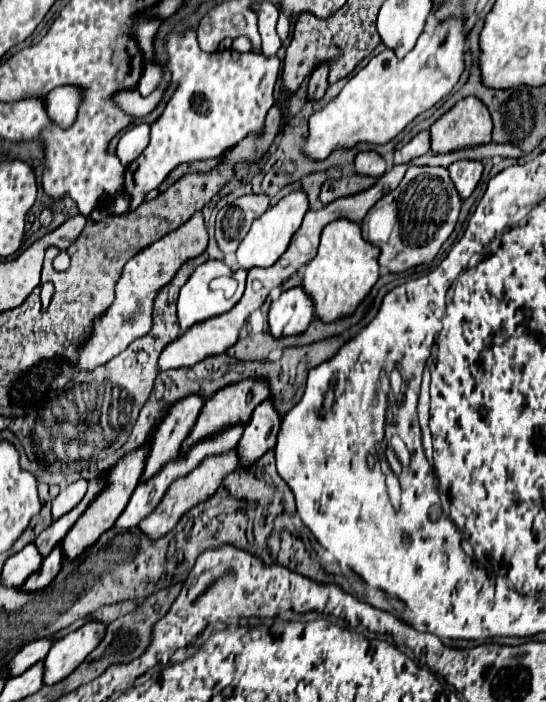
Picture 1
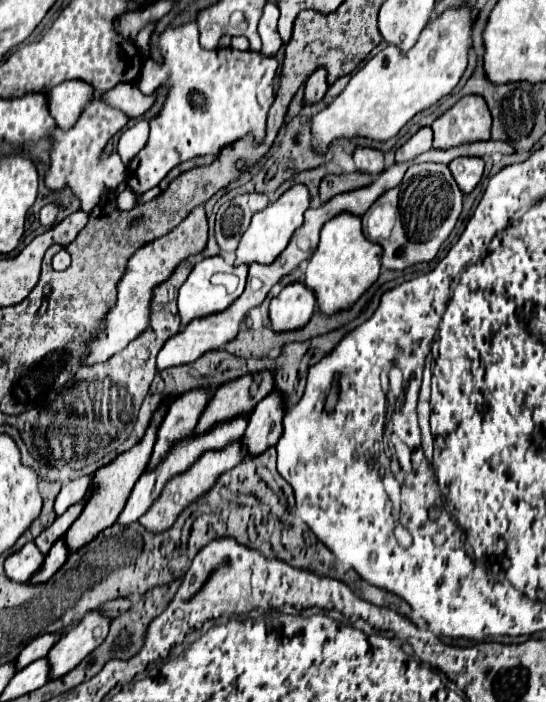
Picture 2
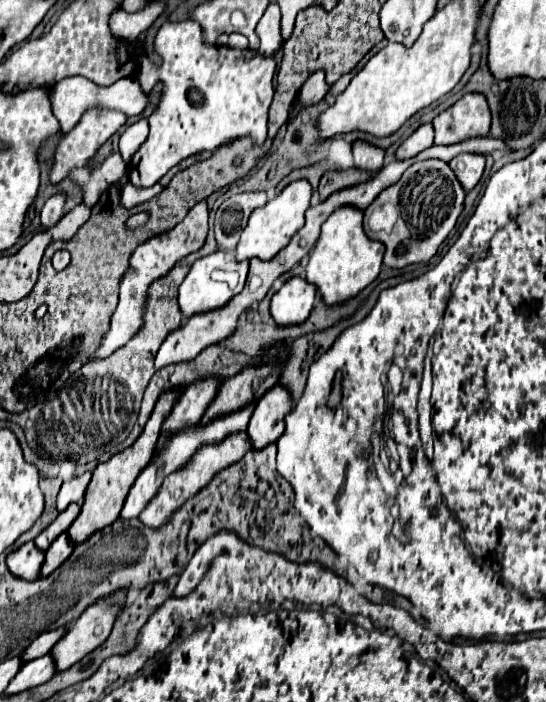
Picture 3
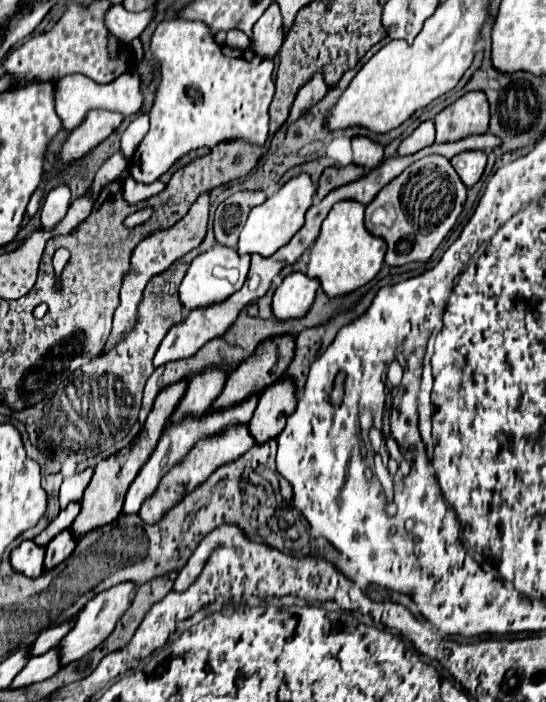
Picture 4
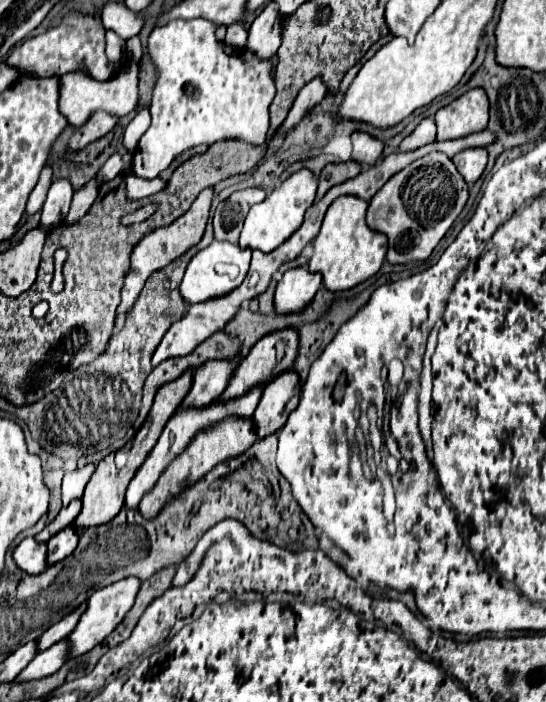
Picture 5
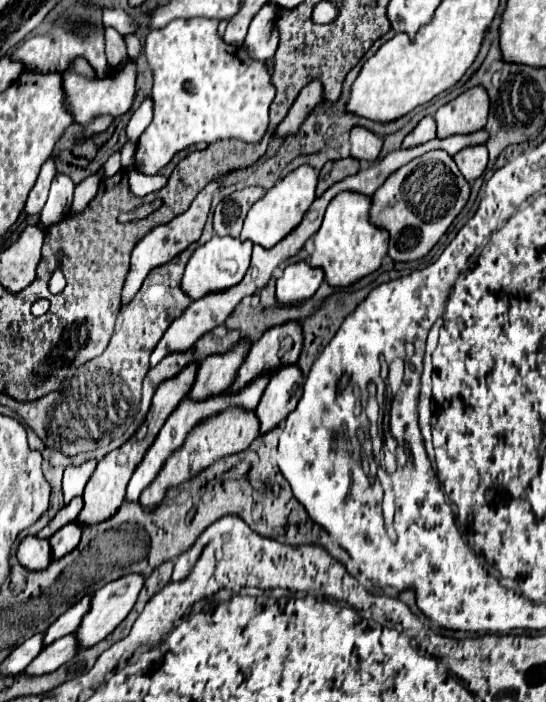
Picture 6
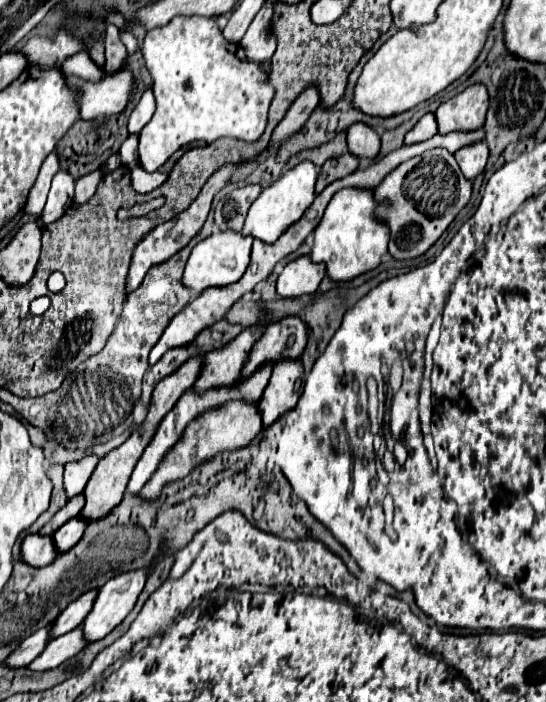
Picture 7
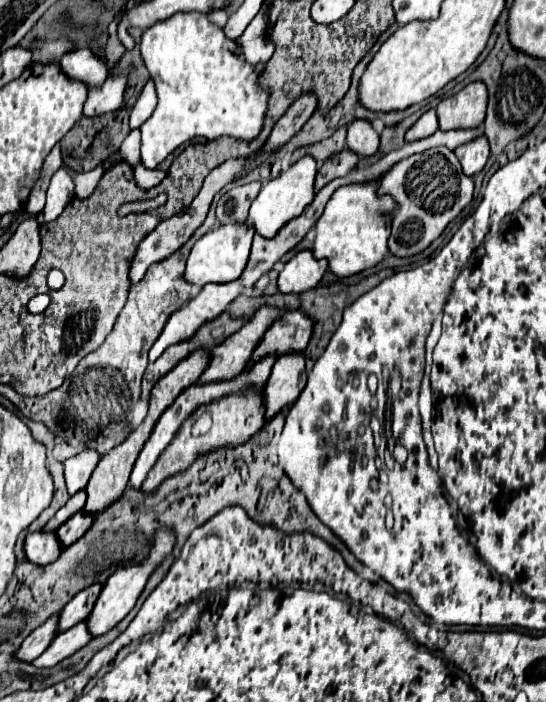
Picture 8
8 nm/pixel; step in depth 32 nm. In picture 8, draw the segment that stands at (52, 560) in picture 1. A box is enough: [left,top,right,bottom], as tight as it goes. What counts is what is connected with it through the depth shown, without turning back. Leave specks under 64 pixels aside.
[56,512,92,548]

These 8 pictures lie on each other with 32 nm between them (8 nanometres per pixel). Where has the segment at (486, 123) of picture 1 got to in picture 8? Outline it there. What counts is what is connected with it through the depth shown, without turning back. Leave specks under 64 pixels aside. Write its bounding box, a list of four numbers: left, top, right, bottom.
[436,82,488,130]

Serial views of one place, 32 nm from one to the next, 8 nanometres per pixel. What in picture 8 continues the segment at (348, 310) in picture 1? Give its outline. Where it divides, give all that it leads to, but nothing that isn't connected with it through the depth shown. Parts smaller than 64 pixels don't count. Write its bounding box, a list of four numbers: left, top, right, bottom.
[312,182,396,278]

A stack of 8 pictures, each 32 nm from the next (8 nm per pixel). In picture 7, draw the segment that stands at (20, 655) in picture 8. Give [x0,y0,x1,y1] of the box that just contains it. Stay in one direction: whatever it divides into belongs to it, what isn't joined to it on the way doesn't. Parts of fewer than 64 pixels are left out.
[4,626,50,670]

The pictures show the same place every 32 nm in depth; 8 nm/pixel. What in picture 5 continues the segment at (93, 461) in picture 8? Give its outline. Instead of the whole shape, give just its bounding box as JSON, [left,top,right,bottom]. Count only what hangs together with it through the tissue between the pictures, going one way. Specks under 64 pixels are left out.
[62,464,94,506]

